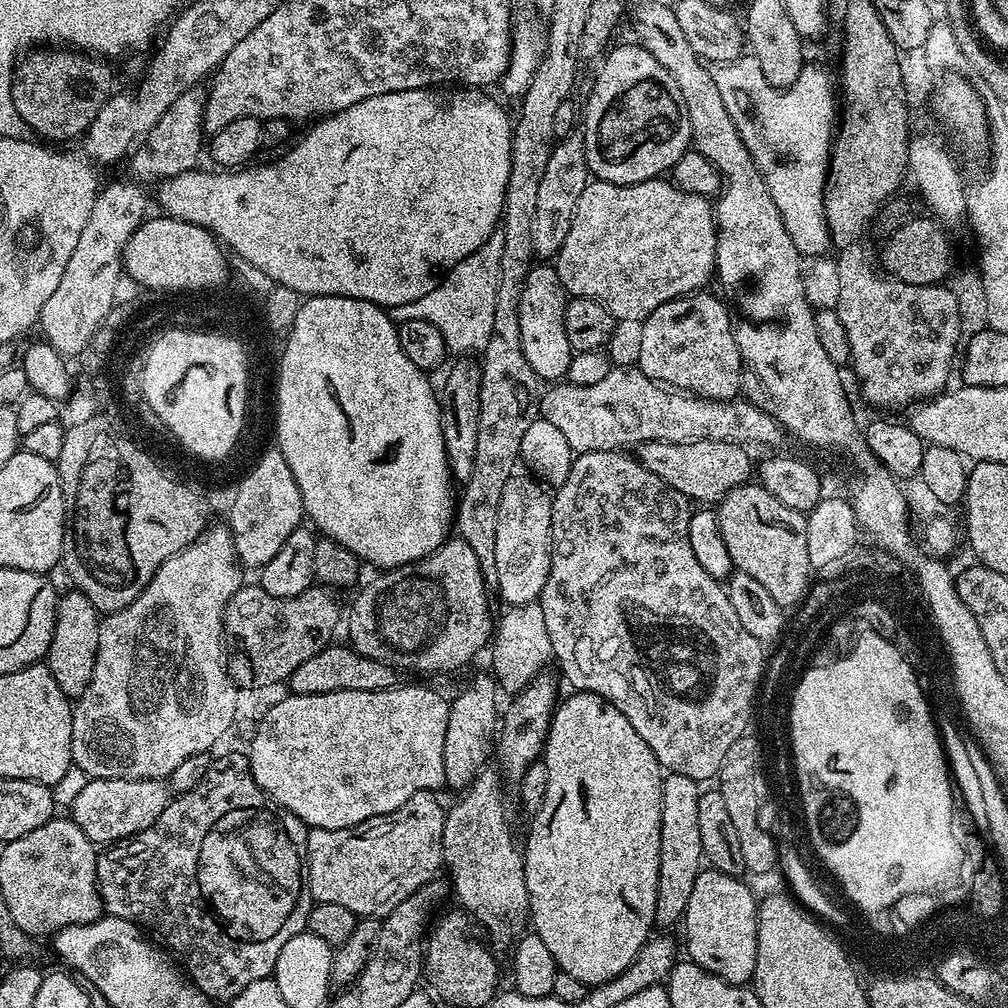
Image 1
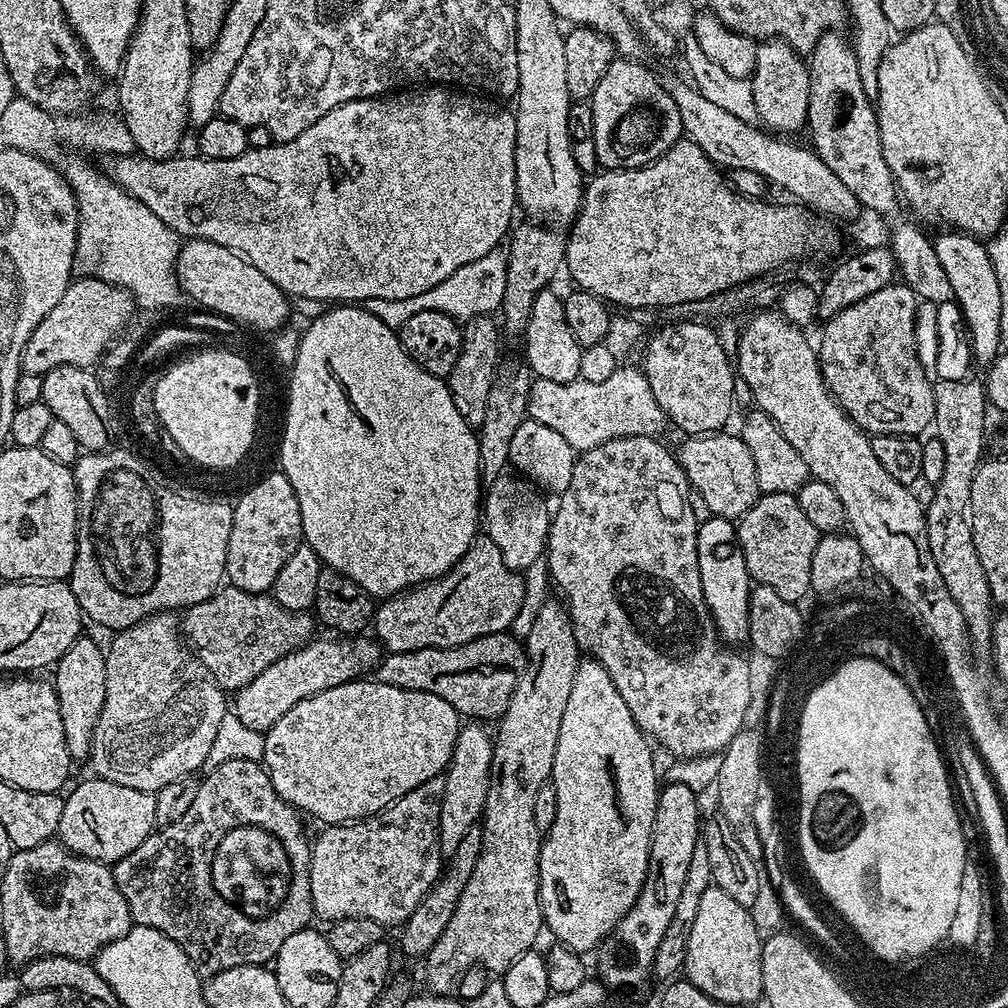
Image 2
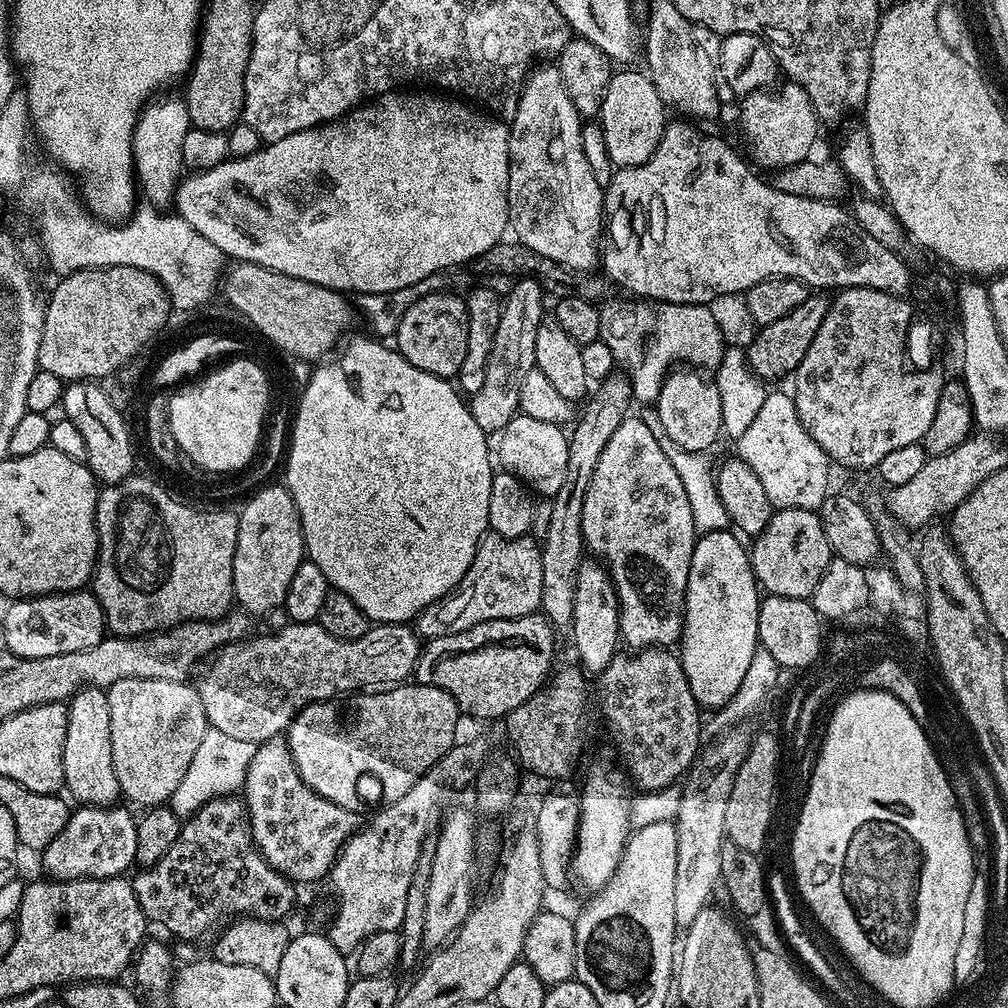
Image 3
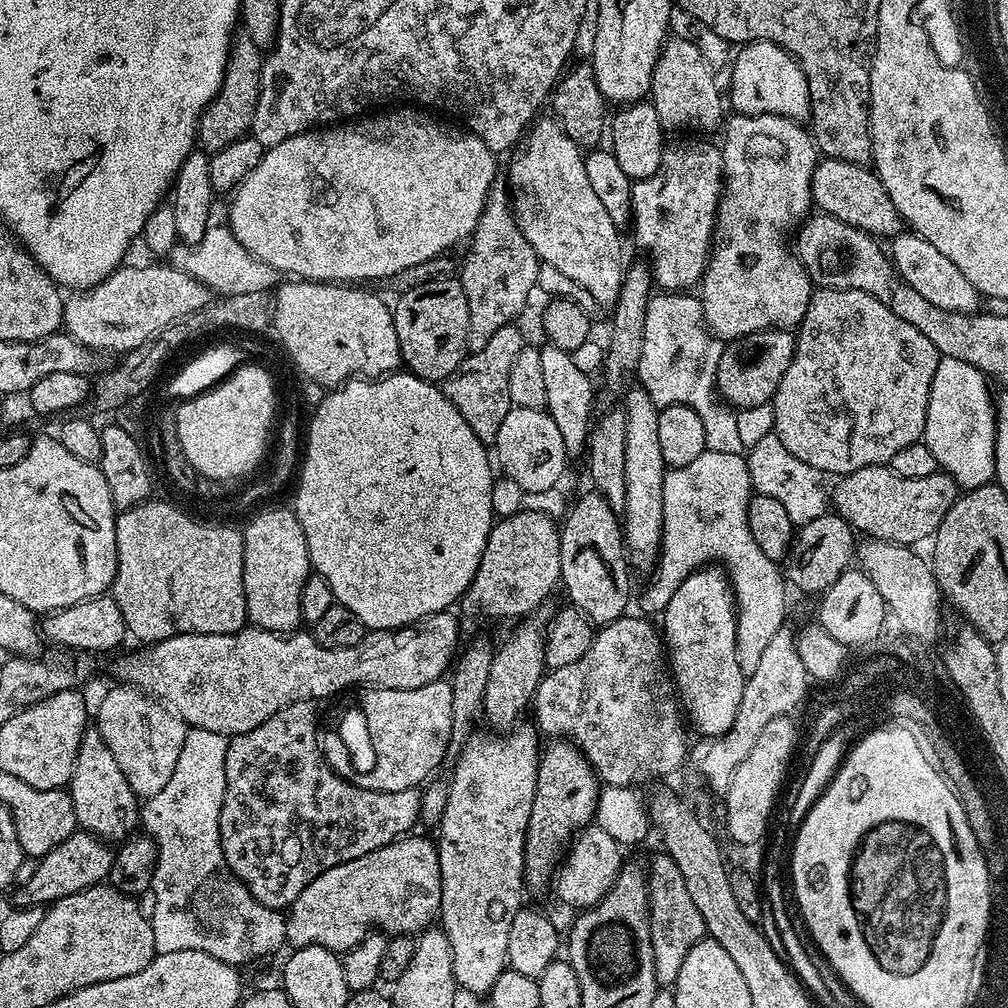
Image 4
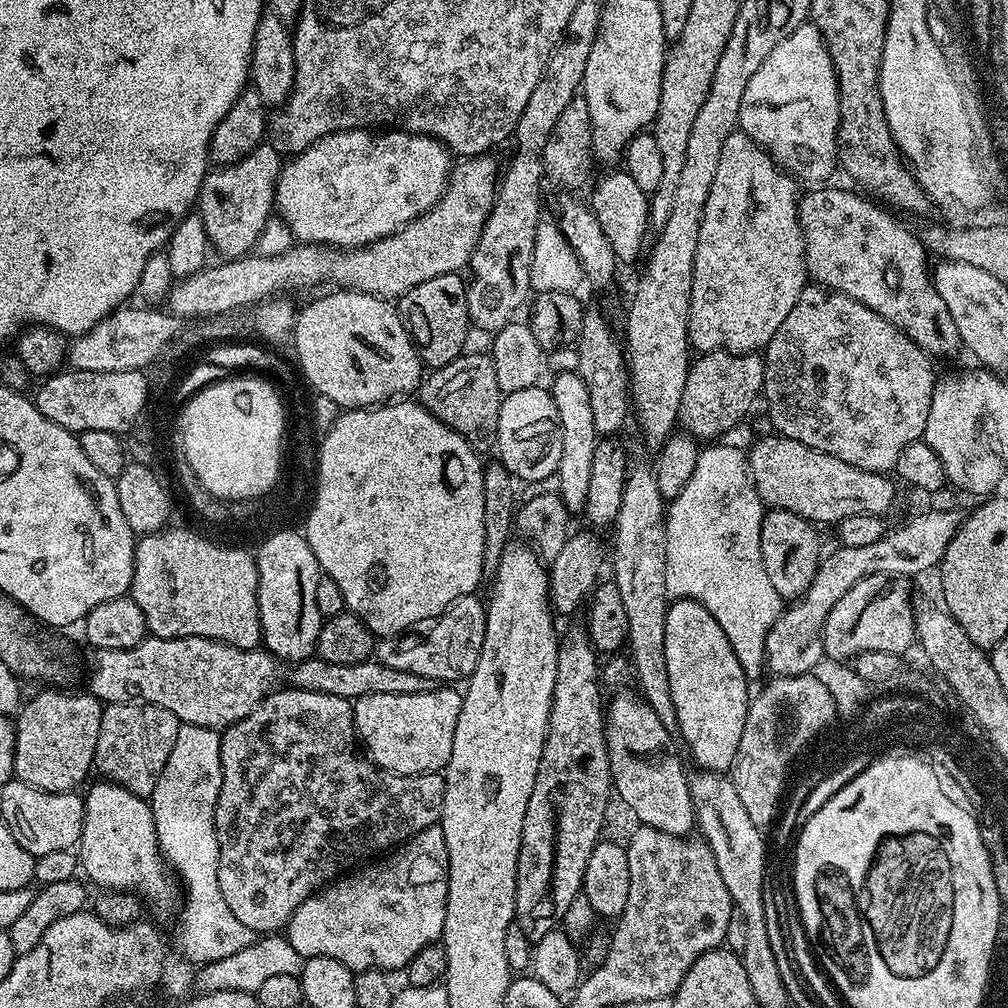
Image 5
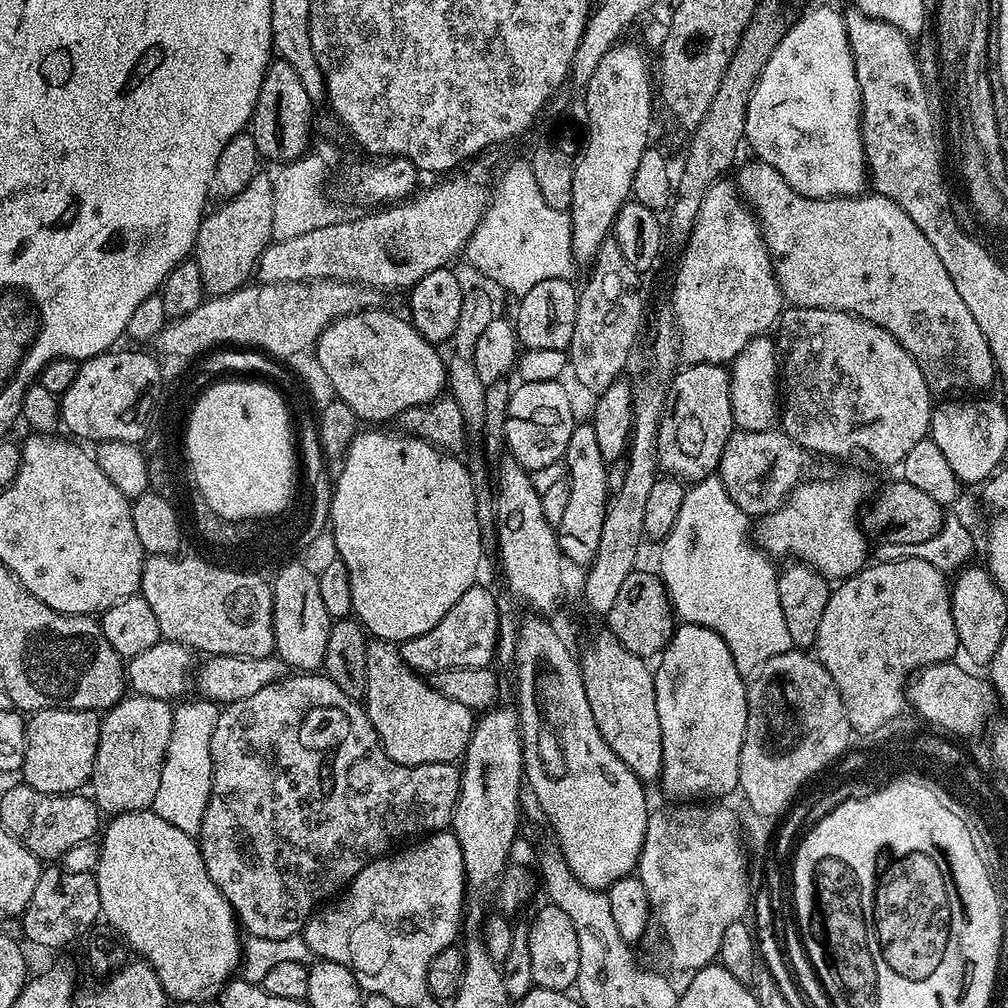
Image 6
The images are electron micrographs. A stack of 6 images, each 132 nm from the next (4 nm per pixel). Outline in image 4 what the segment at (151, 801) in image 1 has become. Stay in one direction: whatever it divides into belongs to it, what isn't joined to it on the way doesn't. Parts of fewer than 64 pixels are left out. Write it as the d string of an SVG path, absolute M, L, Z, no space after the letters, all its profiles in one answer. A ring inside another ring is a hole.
M77 830L73 836L66 838L66 842L58 842L54 850L43 856L29 881L19 885L20 893L15 903L22 908L47 906L70 894L103 885L110 874L113 855L113 849L105 841L97 840L89 832Z

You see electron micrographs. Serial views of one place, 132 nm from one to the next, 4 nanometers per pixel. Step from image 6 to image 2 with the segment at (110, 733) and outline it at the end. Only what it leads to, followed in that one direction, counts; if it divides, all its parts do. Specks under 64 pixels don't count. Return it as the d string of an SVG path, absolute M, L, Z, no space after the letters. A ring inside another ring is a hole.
M157 612L154 616L147 616L142 622L115 633L111 637L113 639L112 645L107 645L104 657L106 662L106 702L102 706L98 726L94 726L94 738L87 754L87 759L92 760L92 768L96 771L93 773L99 779L118 782L118 786L131 786L134 790L154 794L158 790L162 790L162 786L170 786L170 782L174 782L178 778L199 773L199 768L203 769L208 763L210 745L214 742L214 738L218 734L218 726L226 714L226 708L224 708L226 692L225 689L221 688L220 683L212 677L210 669L202 663L186 643L183 635L181 635L181 625L178 623L177 617L176 620L174 617L175 615L172 612Z

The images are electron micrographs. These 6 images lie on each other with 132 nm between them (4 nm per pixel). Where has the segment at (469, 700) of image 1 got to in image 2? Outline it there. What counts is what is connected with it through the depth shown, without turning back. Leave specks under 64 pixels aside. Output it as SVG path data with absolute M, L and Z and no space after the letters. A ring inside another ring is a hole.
M468 722L461 727L456 745L452 751L452 760L443 773L444 793L440 803L440 855L444 858L452 856L454 850L458 850L458 842L462 842L462 838L466 838L468 831L481 823L484 815L486 794L492 777L492 745L494 743L489 729L487 732L484 728L487 727L480 722Z

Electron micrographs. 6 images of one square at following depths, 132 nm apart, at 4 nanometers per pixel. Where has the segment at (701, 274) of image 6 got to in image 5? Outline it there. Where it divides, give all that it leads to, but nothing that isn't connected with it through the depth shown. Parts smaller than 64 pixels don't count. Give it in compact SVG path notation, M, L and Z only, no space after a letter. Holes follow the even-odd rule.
M737 130L730 134L730 138L726 138L722 146L722 158L718 158L718 170L714 174L714 186L710 186L710 198L706 198L706 210L702 214L702 226L698 230L698 250L694 254L694 274L688 315L688 343L697 353L763 350L768 347L770 338L774 338L774 330L782 326L786 314L794 310L794 302L798 302L798 294L802 294L806 281L809 279L808 267L804 261L804 231L800 229L796 187L798 187L797 181L785 169L779 167L766 149L754 143L747 134Z

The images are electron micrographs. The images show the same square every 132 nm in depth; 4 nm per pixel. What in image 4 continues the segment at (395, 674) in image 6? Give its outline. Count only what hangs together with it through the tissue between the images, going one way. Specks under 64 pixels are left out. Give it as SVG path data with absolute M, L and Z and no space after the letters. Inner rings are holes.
M441 678L421 688L402 690L400 693L389 688L368 688L365 693L360 706L365 712L372 743L376 749L376 766L370 774L361 777L361 787L379 792L420 788L432 776L431 772L446 760L447 743L450 742L451 736L451 683Z

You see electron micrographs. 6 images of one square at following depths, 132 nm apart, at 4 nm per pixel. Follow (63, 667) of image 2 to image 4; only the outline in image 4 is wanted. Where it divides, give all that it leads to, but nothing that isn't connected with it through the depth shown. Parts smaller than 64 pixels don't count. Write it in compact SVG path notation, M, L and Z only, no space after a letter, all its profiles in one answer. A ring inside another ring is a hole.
M95 726L89 727L78 746L78 758L74 758L72 779L66 791L74 802L77 825L97 840L123 842L137 831L140 824L138 798L134 790L130 790L130 782L126 782L114 754L110 754L110 746L102 742L102 734Z

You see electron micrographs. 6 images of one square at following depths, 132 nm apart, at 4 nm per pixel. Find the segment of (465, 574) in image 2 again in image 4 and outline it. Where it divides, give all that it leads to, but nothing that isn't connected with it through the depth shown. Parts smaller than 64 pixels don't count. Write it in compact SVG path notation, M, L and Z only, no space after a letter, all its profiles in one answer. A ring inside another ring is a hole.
M531 506L513 516L497 519L492 525L482 562L472 579L472 585L464 591L458 601L468 616L518 616L527 617L535 613L536 607L560 584L560 530L557 521L552 521L544 512L535 512Z

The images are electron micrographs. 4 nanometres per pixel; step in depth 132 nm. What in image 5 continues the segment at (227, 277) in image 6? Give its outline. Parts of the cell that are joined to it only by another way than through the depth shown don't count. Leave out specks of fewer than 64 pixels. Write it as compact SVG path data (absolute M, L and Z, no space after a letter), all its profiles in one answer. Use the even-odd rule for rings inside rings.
M267 142L260 144L246 158L233 164L216 166L205 176L200 187L198 215L202 218L204 229L208 235L209 245L221 252L224 258L239 258L249 255L257 247L257 240L263 232L269 217L273 215L276 202L276 183L280 177L282 157L274 146Z

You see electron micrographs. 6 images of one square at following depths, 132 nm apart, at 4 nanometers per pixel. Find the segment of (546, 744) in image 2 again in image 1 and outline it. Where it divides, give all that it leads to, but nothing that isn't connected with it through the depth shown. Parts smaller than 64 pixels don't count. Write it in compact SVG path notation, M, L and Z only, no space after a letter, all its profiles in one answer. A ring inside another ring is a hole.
M547 674L537 676L521 692L517 693L511 702L513 702L512 709L505 716L503 713L502 723L498 728L498 752L500 748L500 765L498 765L498 768L507 779L509 776L510 779L516 780L515 782L520 782L523 781L524 775L528 773L529 768L541 759L544 751L544 743L548 737L548 727L552 724L552 716L558 707L555 678L547 676Z

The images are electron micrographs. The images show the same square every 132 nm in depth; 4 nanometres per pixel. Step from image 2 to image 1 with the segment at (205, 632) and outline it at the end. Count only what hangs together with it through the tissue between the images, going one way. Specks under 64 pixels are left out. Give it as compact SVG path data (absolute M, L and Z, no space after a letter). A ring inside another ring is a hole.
M241 586L234 598L224 611L224 634L227 647L230 649L228 656L228 673L232 675L237 689L244 688L268 688L271 684L283 685L289 676L306 662L306 658L314 658L323 648L333 643L332 635L336 627L341 627L342 612L340 616L340 604L335 600L333 593L323 586L307 588L302 594L294 598L274 598L274 594L266 594L266 590L259 586Z

